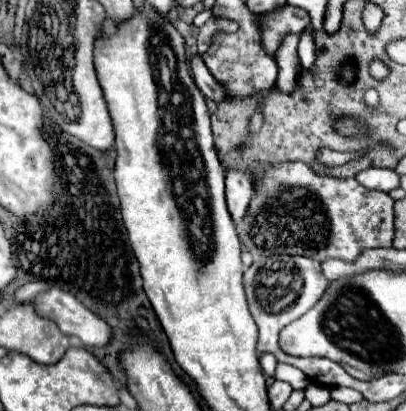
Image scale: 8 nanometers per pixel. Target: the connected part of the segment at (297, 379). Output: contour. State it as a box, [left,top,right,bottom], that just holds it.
[275,364,311,390]

